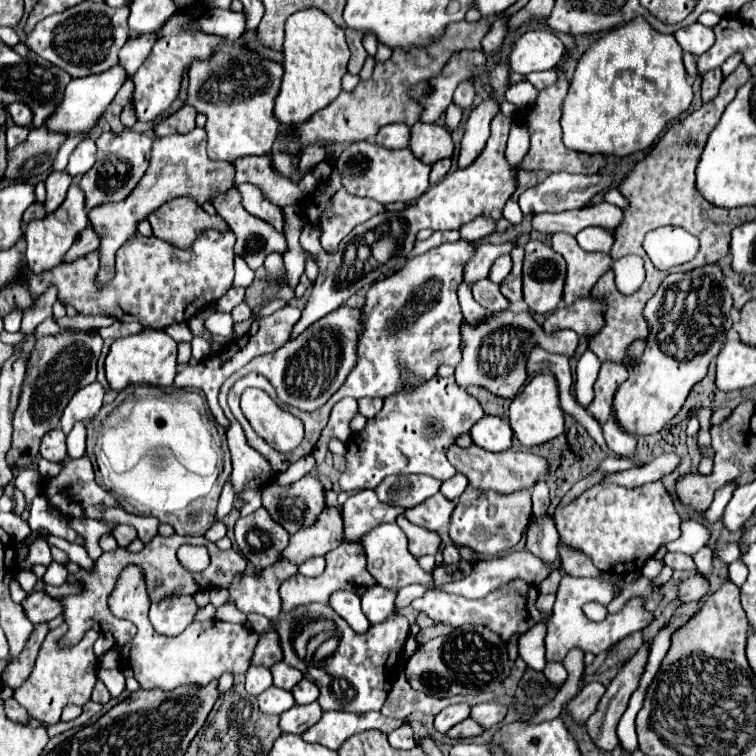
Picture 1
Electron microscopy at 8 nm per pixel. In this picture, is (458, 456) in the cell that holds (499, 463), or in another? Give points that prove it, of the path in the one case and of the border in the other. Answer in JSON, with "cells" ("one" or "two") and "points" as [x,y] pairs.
{"cells":"one","points":[[486,462]]}

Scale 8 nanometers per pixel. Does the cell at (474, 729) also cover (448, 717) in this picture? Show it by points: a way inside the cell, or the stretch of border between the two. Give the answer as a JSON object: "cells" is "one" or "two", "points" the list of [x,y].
{"cells":"two","points":[[447,735],[448,730],[452,726],[470,717]]}

